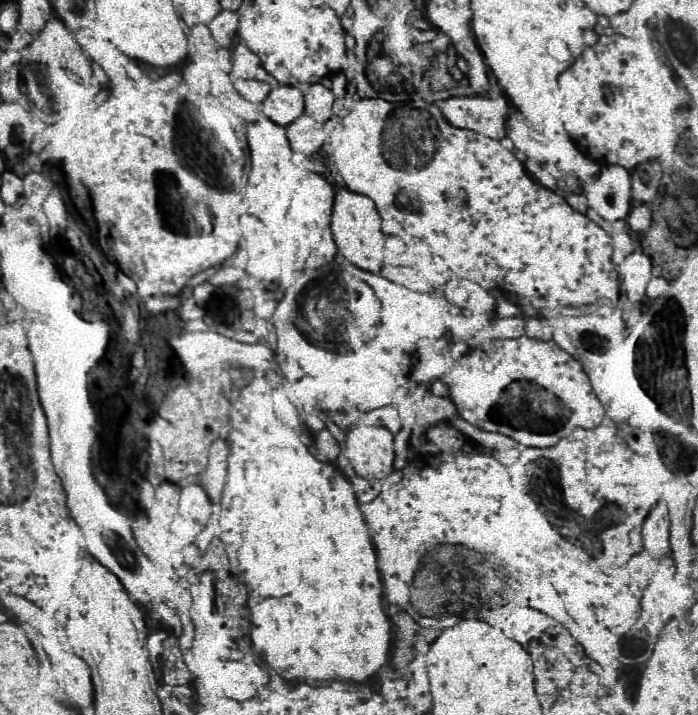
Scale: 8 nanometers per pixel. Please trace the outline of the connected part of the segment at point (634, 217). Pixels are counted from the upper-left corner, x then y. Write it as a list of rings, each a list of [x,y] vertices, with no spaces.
[[[636,204],[632,208],[632,212],[628,214],[628,226],[632,228],[632,232],[636,234],[646,234],[652,226],[652,210],[646,204]]]

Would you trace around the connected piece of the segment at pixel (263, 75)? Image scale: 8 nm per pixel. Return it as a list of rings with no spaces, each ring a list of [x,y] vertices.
[[[238,44],[234,50],[232,50],[232,58],[234,58],[234,68],[232,68],[232,76],[236,78],[242,78],[242,80],[248,80],[248,78],[254,78],[254,80],[262,80],[262,82],[268,82],[272,88],[278,86],[278,82],[260,66],[260,60],[254,52],[248,50],[246,44]]]

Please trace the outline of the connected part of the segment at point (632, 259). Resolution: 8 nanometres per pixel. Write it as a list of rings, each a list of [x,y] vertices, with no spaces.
[[[634,250],[618,268],[622,274],[622,290],[630,300],[642,300],[646,286],[652,278],[652,260],[642,252]]]

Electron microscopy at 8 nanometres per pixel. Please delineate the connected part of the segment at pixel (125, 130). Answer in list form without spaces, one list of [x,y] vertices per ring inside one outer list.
[[[86,28],[74,30],[74,38],[84,46],[86,56],[110,76],[110,94],[104,110],[108,108],[110,112],[112,132],[116,136],[106,166],[88,180],[88,188],[94,194],[96,218],[100,226],[108,226],[114,234],[112,248],[106,256],[126,276],[146,278],[148,274],[158,274],[160,280],[164,280],[164,294],[180,294],[194,274],[224,264],[236,252],[240,242],[238,214],[222,210],[238,210],[248,178],[248,164],[230,156],[216,140],[216,134],[200,124],[196,106],[188,100],[190,90],[178,72],[164,74],[158,80],[132,80],[116,62],[118,54],[112,44],[100,46],[90,38],[90,30]]]

